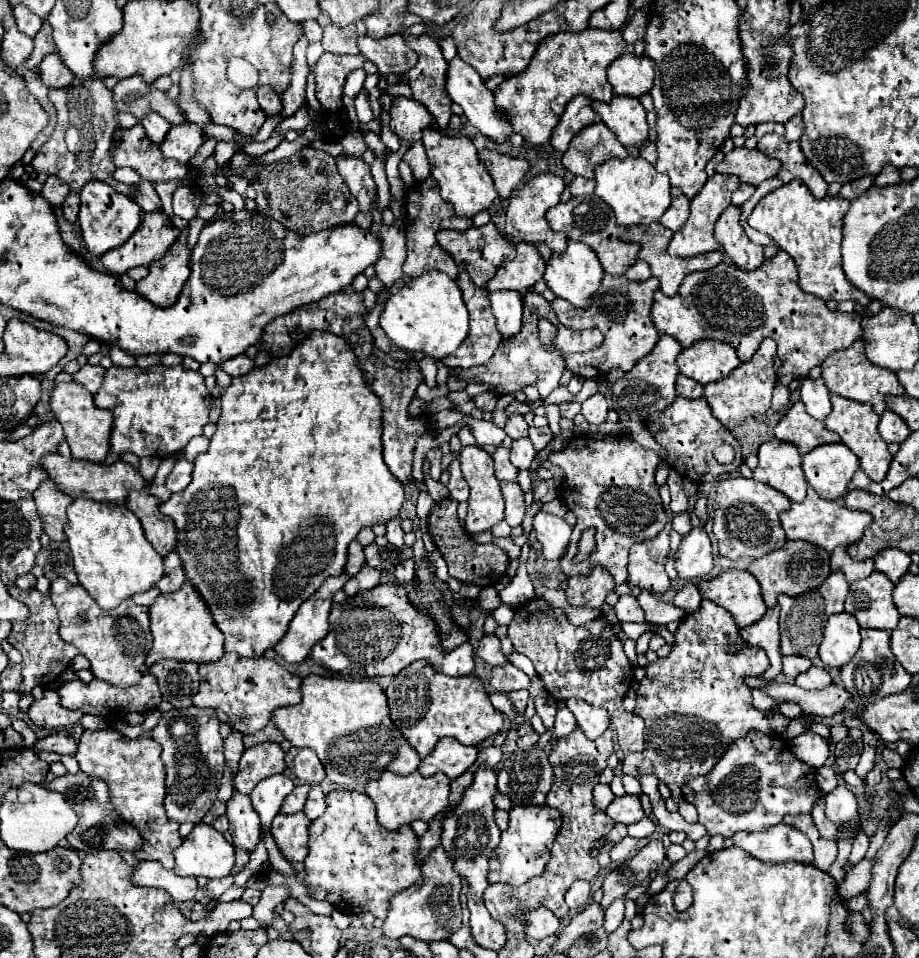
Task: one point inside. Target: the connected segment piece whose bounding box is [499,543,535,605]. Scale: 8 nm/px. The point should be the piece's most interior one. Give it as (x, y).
(520, 590)

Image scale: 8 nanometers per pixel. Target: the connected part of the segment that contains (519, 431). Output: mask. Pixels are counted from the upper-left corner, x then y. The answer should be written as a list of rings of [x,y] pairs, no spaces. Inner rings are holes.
[[[511,415],[505,423],[505,433],[511,437],[511,439],[521,439],[521,437],[527,437],[527,429],[529,425],[525,423],[525,419],[521,415]]]

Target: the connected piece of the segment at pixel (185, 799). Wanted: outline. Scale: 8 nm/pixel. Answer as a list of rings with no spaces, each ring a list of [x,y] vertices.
[[[171,709],[161,715],[151,737],[161,743],[161,759],[167,771],[165,811],[177,823],[199,823],[217,799],[219,783],[225,771],[223,737],[219,735],[219,719],[211,709]]]

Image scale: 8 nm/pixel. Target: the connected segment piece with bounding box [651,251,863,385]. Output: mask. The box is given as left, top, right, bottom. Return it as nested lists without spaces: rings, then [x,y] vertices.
[[[777,251],[773,259],[765,259],[755,273],[743,273],[735,265],[719,263],[709,271],[687,275],[673,297],[655,291],[651,319],[659,333],[671,335],[681,347],[689,347],[701,339],[715,339],[729,343],[741,361],[749,361],[765,337],[775,339],[781,359],[777,382],[781,385],[807,377],[829,353],[847,349],[863,337],[859,313],[829,311],[819,297],[811,297],[799,289],[795,261],[783,251]]]

